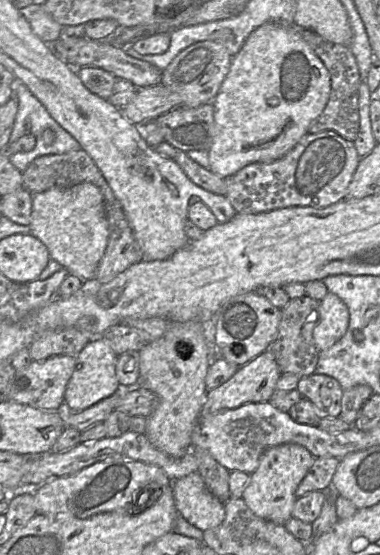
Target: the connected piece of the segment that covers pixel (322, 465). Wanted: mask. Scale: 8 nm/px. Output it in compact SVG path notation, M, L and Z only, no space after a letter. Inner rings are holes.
M334 457L315 458L313 465L296 489L296 497L302 497L313 491L332 489L332 478L340 460Z

